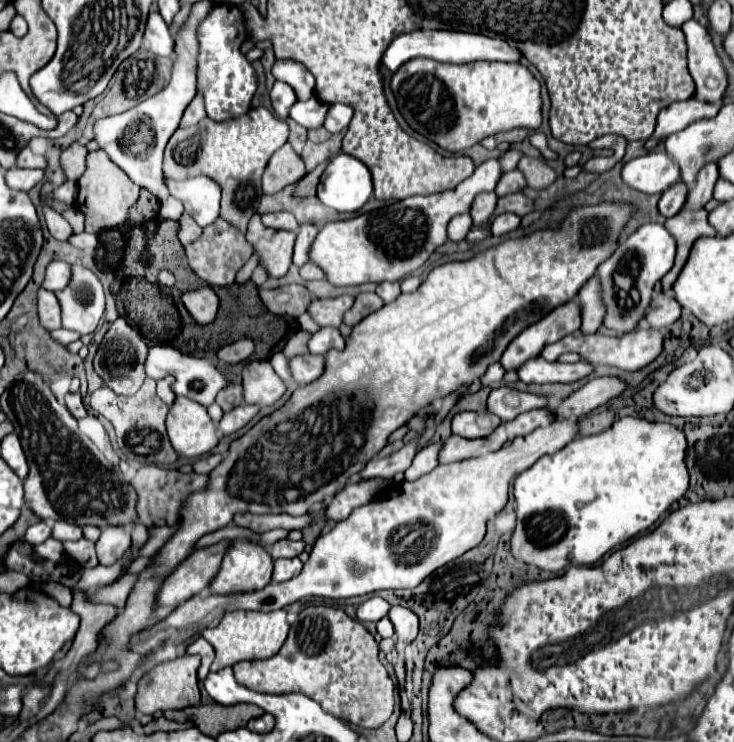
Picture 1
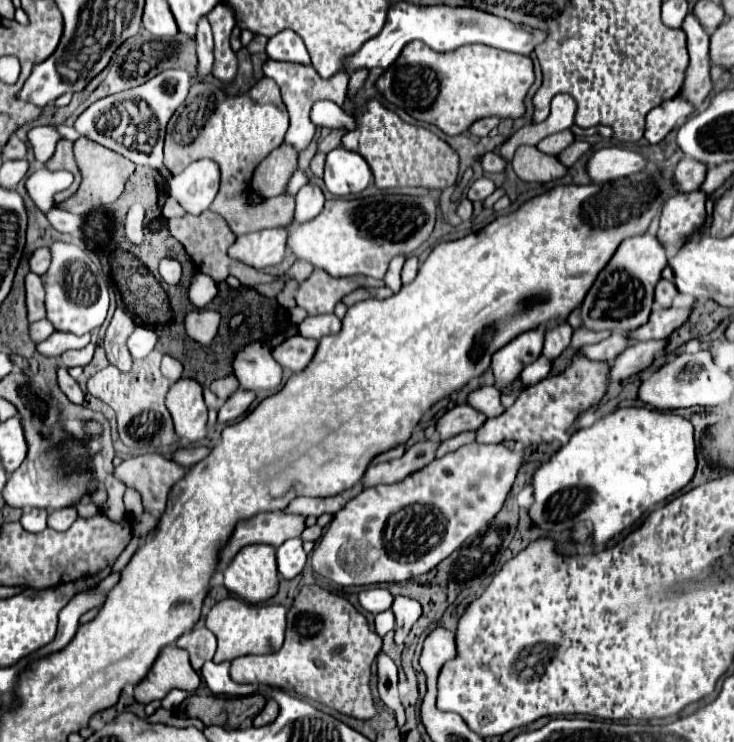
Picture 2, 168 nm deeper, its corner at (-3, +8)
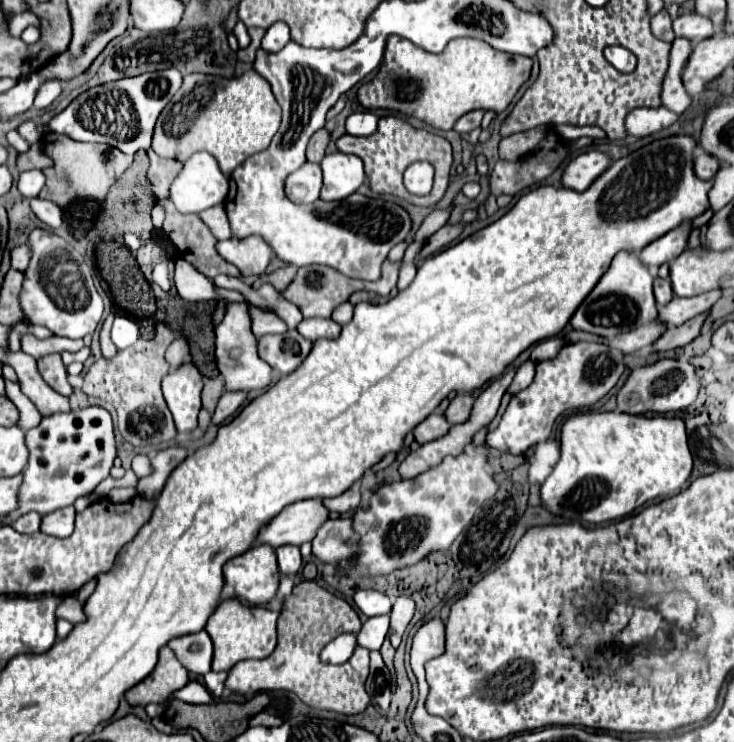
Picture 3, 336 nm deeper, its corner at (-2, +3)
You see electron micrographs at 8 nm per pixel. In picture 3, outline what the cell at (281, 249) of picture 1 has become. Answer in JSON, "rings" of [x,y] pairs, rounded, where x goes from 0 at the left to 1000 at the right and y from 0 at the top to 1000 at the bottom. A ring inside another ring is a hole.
{"rings":[[[311,321],[294,329],[297,342],[319,356],[330,372],[341,372],[341,369],[360,369],[368,348],[371,348],[371,334],[365,332],[362,323],[357,321]]]}

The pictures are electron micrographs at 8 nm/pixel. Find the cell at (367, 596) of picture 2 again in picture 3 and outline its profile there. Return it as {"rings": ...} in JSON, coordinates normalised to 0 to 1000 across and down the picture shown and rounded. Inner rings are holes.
{"rings":[[[490,795],[490,798],[485,798],[482,811],[499,830],[531,827],[531,819],[534,819],[534,809],[526,801],[512,798],[512,795]]]}

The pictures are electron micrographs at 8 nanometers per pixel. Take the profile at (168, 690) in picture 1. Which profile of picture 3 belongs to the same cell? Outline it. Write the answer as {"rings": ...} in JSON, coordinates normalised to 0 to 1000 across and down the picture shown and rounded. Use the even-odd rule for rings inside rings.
{"rings":[[[223,871],[218,873],[218,884],[215,884],[215,895],[207,903],[207,908],[202,908],[193,919],[188,919],[185,925],[180,925],[177,933],[172,933],[172,946],[177,951],[199,951],[199,949],[223,949],[229,943],[229,938],[240,930],[245,930],[248,925],[256,922],[256,903],[243,892],[243,887],[237,884],[237,879]]]}

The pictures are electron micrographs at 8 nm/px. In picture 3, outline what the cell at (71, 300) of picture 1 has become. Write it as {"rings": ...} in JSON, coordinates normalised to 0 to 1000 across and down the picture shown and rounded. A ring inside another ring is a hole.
{"rings":[[[46,307],[38,315],[38,332],[44,337],[41,358],[33,367],[30,380],[30,434],[52,437],[71,445],[76,453],[90,456],[114,456],[125,450],[139,429],[139,402],[128,388],[128,361],[114,350],[87,321],[74,315],[71,310]]]}

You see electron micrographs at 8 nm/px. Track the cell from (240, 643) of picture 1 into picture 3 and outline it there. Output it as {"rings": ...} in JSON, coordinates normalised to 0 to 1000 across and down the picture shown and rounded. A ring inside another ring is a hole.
{"rings":[[[311,806],[311,809],[300,811],[300,817],[286,830],[286,836],[278,846],[292,868],[289,903],[292,906],[313,903],[327,889],[368,884],[376,873],[376,836],[379,836],[379,825],[371,825],[360,817],[332,814],[324,806]]]}

